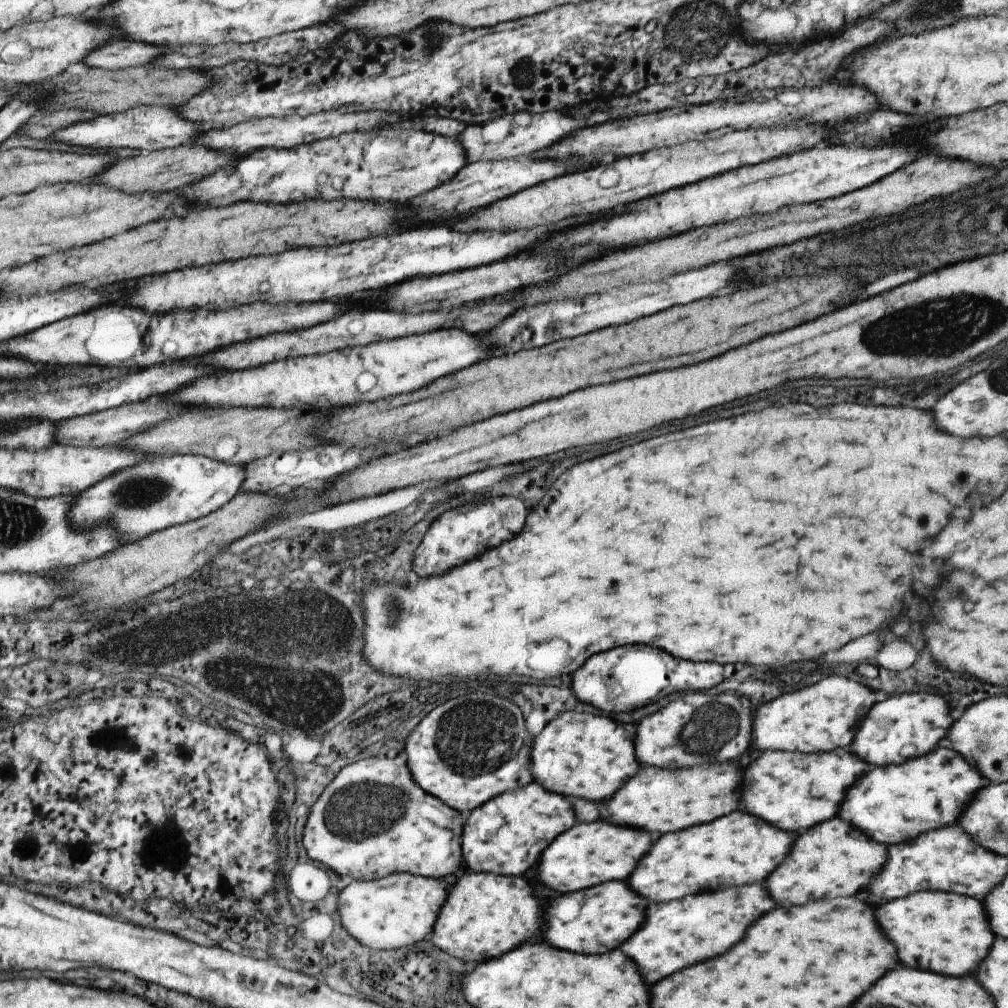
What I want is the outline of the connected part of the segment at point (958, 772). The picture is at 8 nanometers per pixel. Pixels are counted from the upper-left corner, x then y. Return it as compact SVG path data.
M943 744L922 758L898 766L871 766L870 774L864 774L845 792L838 817L862 829L872 840L894 845L914 841L922 832L954 824L961 816L960 810L964 812L978 791L990 782L959 752L948 748Z

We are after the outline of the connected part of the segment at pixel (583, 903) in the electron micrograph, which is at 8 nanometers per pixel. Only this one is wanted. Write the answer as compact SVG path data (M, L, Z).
M606 882L582 892L570 892L556 898L546 910L546 940L562 950L578 954L602 954L626 942L646 920L648 900L628 888L624 882Z

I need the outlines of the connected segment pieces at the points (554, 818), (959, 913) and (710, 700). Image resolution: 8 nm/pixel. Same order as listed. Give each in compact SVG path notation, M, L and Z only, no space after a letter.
M534 782L475 808L461 836L465 867L479 873L520 876L540 862L550 843L576 824L572 802Z
M916 892L906 898L894 900L878 908L878 922L886 936L898 948L898 958L902 964L910 968L926 968L946 976L964 976L976 970L976 966L988 956L990 946L993 946L995 934L986 920L987 912L981 901L974 897L947 892Z
M690 692L640 722L636 734L636 756L642 764L660 768L692 768L734 760L738 754L746 752L746 746L750 746L750 722L750 708L744 708L734 694Z

